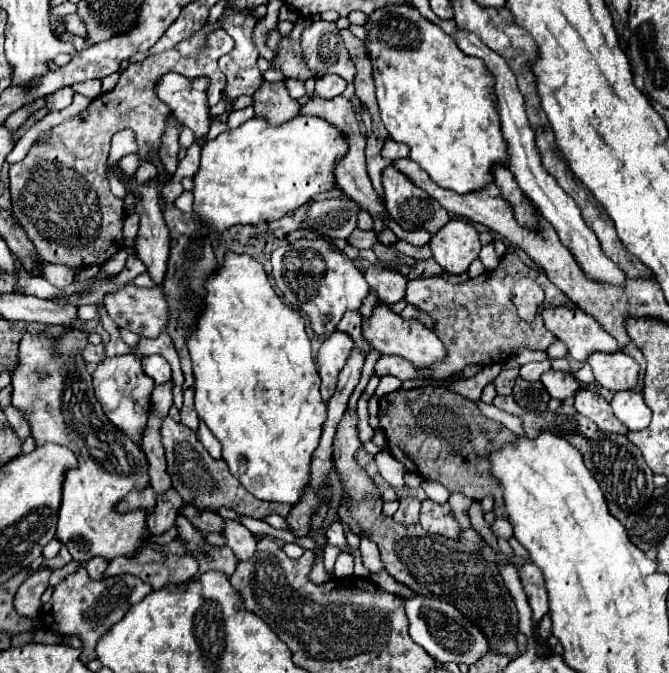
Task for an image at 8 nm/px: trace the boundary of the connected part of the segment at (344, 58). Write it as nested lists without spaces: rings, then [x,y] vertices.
[[[315,21],[303,29],[301,35],[303,61],[317,75],[335,73],[345,81],[353,81],[355,67],[347,49],[341,43],[339,29],[329,21]]]

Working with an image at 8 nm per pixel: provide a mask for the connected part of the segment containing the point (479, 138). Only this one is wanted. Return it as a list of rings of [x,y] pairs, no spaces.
[[[391,3],[375,9],[367,15],[367,23],[363,27],[367,29],[363,45],[373,63],[375,97],[389,137],[409,145],[411,161],[427,171],[439,187],[455,193],[467,193],[491,183],[491,167],[495,163],[507,165],[507,153],[499,131],[499,119],[493,109],[495,95],[491,95],[491,77],[487,75],[483,61],[465,55],[457,43],[441,31],[441,27],[421,17],[419,11],[407,3]]]

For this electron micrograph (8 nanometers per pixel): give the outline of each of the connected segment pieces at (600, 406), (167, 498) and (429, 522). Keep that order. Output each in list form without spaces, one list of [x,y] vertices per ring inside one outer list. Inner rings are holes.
[[[581,389],[575,399],[573,399],[575,409],[589,417],[591,421],[595,421],[595,425],[601,431],[607,433],[619,433],[619,435],[629,435],[629,427],[623,425],[611,411],[611,405],[607,403],[607,399],[603,395],[599,395],[597,391],[591,389]]]
[[[171,489],[171,491],[163,493],[163,495],[157,495],[157,507],[147,517],[149,533],[153,537],[157,537],[157,535],[163,535],[165,531],[169,531],[173,527],[173,523],[175,523],[175,515],[181,509],[181,505],[183,505],[183,501],[179,499],[175,489]]]
[[[431,499],[423,501],[423,509],[421,509],[421,527],[429,533],[437,533],[443,537],[459,537],[461,529],[459,523],[451,517],[449,505],[437,505]]]

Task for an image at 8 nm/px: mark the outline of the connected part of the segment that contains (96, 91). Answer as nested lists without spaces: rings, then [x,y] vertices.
[[[91,79],[73,85],[74,93],[81,93],[90,99],[95,99],[101,95],[101,81],[99,79]]]

